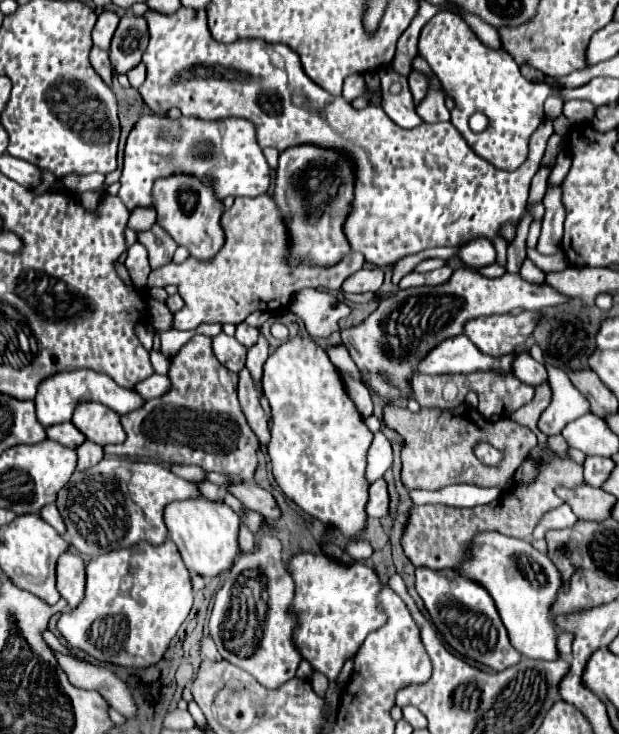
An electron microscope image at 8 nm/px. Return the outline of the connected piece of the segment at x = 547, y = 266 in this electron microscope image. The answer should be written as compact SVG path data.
M527 248L527 257L544 272L562 272L570 266L568 258L553 258L551 255L541 255L535 248Z

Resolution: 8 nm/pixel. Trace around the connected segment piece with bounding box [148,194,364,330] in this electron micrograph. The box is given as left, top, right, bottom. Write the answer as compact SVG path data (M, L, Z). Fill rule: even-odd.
M258 196L258 198L236 198L234 206L224 212L222 226L226 230L226 246L222 248L222 254L214 258L214 262L194 262L194 258L184 260L182 264L166 264L162 268L156 268L148 276L148 286L168 286L176 284L178 294L184 300L184 308L174 314L174 328L176 330L196 330L204 322L232 322L240 324L250 312L264 310L264 312L276 312L282 308L288 308L290 298L304 288L320 288L320 290L340 290L344 280L358 272L364 266L362 254L354 252L350 258L344 258L338 266L332 266L330 270L322 268L308 268L298 266L298 270L286 270L282 266L282 250L286 250L286 226L282 226L282 218L278 214L278 208L274 206L272 196Z

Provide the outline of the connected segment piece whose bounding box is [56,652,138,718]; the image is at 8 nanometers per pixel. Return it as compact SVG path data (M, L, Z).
M56 652L56 658L58 658L58 664L66 670L70 682L74 682L74 686L86 688L86 690L98 690L110 702L110 706L118 710L124 718L138 716L138 706L132 692L112 670L104 666L80 662L58 652Z

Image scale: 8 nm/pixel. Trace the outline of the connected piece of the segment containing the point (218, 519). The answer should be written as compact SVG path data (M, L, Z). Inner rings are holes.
M206 498L172 502L164 510L164 522L190 574L216 578L230 572L230 568L236 562L236 556L240 554L238 546L240 516L230 506L226 506L224 502L210 502Z

